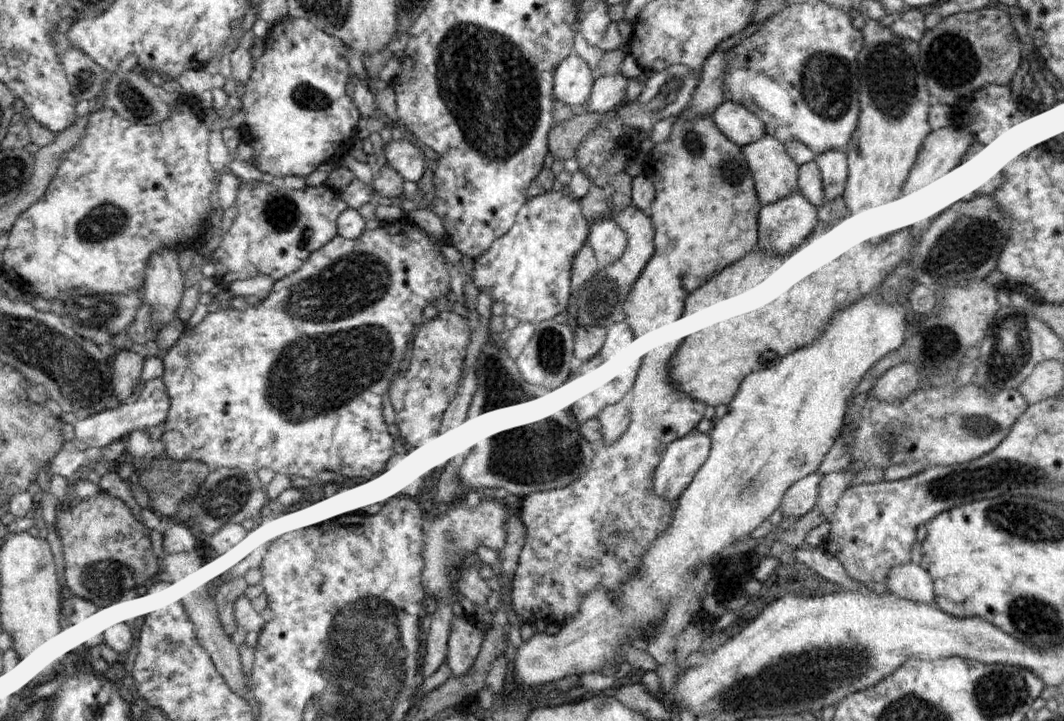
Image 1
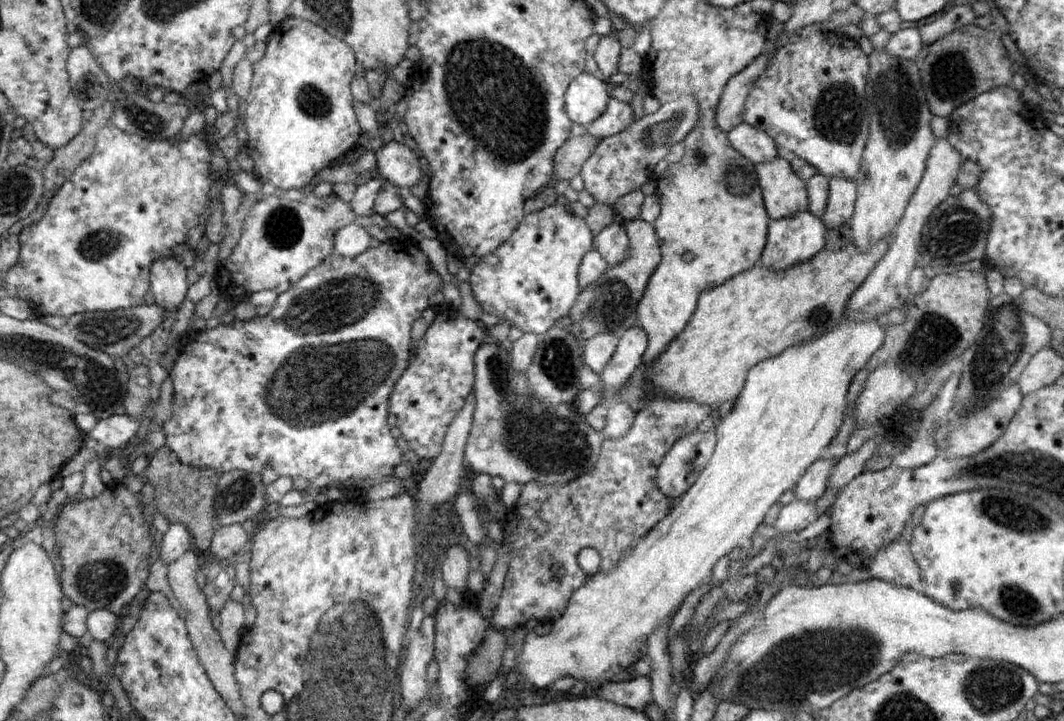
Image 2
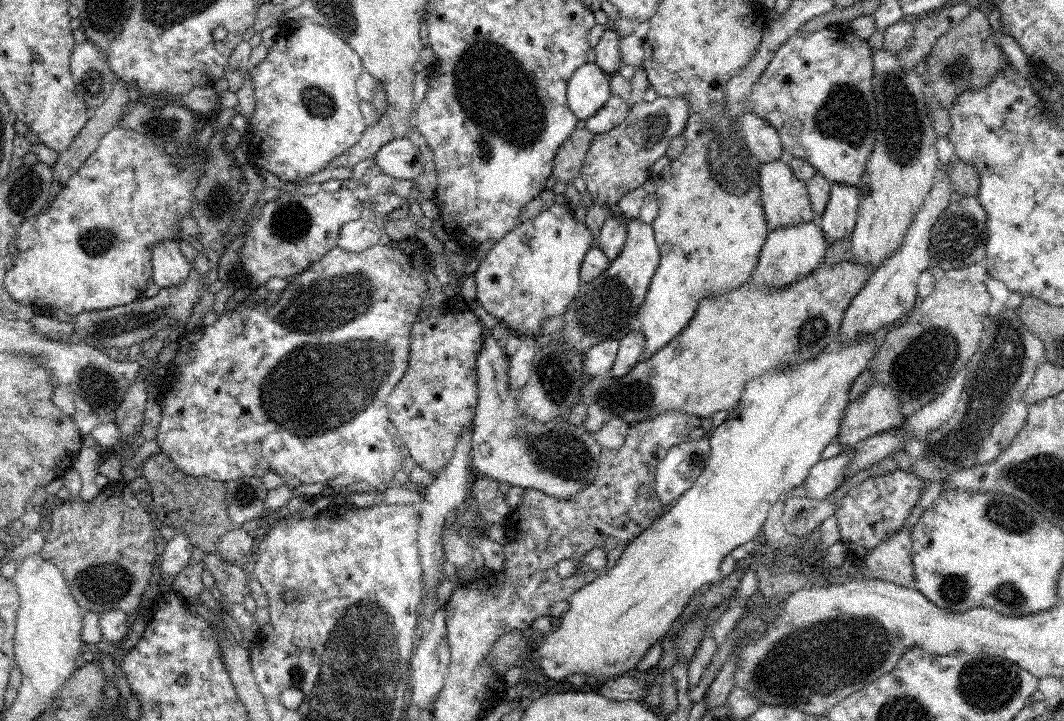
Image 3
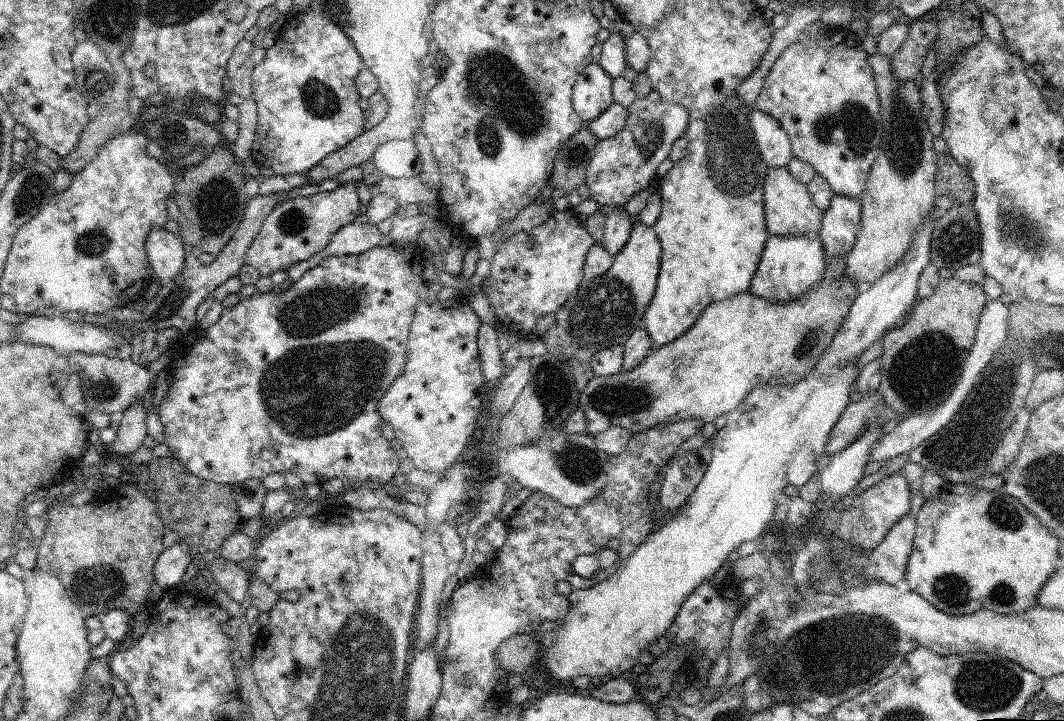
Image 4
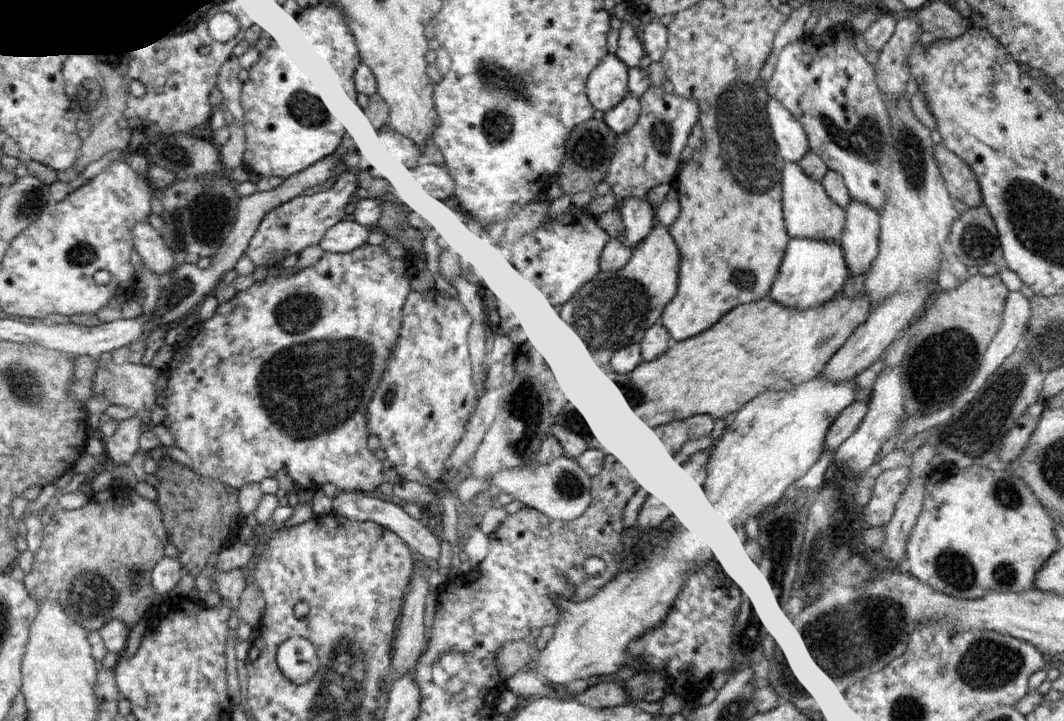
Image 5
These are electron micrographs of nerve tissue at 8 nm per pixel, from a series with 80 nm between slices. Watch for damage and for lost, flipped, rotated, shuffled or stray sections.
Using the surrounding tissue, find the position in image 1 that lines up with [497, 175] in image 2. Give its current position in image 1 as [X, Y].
[494, 164]

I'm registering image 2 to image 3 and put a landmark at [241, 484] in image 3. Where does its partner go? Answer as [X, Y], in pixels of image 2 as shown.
[242, 479]

